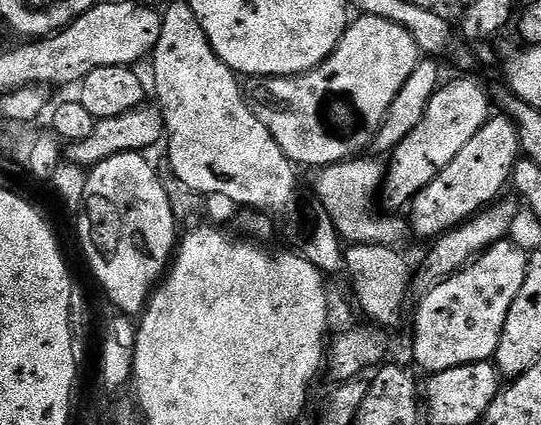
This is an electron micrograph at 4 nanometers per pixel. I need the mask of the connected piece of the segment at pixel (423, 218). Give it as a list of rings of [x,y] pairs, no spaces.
[[[504,115],[490,116],[489,122],[479,127],[474,137],[463,146],[463,151],[459,151],[459,155],[455,155],[455,159],[451,159],[451,163],[447,163],[447,167],[439,171],[439,175],[435,175],[435,179],[431,179],[431,183],[427,183],[427,187],[423,187],[423,191],[419,191],[413,198],[411,202],[413,215],[411,219],[409,218],[412,232],[414,229],[421,237],[436,239],[442,233],[448,233],[449,230],[456,229],[458,225],[463,225],[466,221],[476,217],[478,213],[493,205],[504,194],[501,192],[510,184],[513,167],[521,156],[517,124]]]

